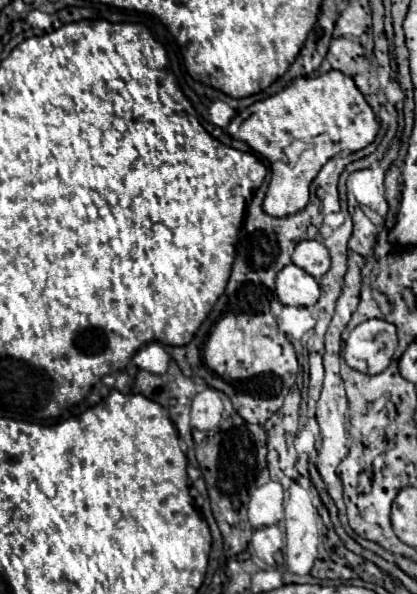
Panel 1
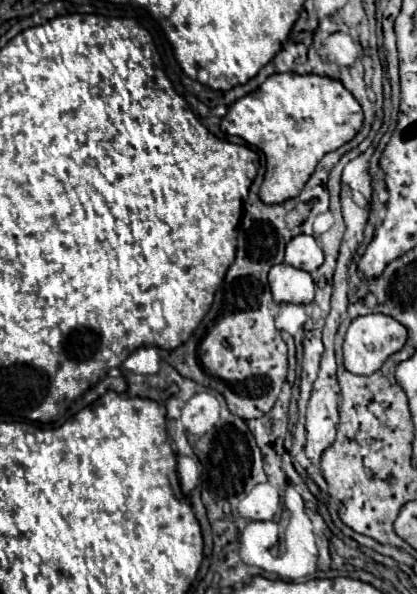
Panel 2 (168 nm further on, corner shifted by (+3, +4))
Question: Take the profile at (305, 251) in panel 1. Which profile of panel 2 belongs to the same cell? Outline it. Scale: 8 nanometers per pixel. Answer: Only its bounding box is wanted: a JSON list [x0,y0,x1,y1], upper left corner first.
[285,234,323,272]

